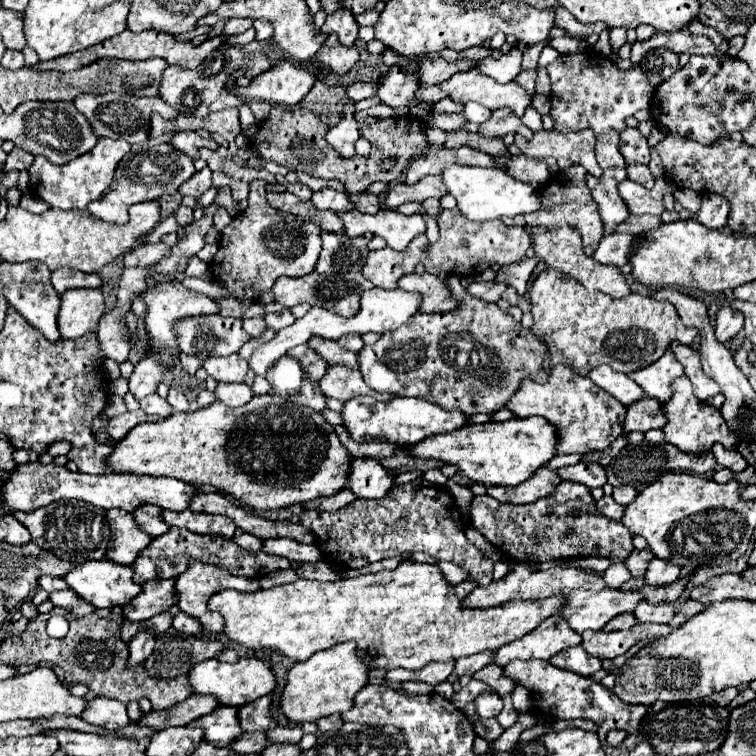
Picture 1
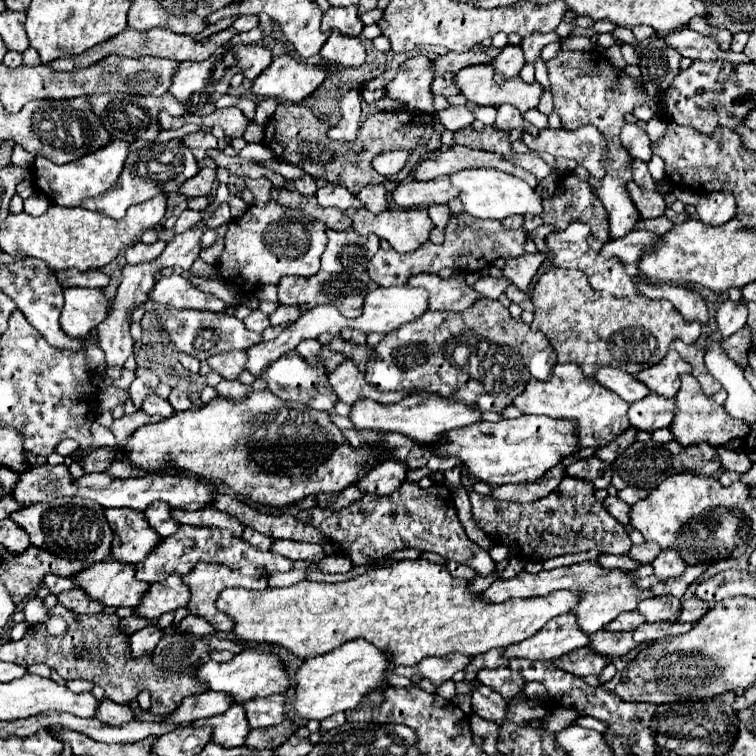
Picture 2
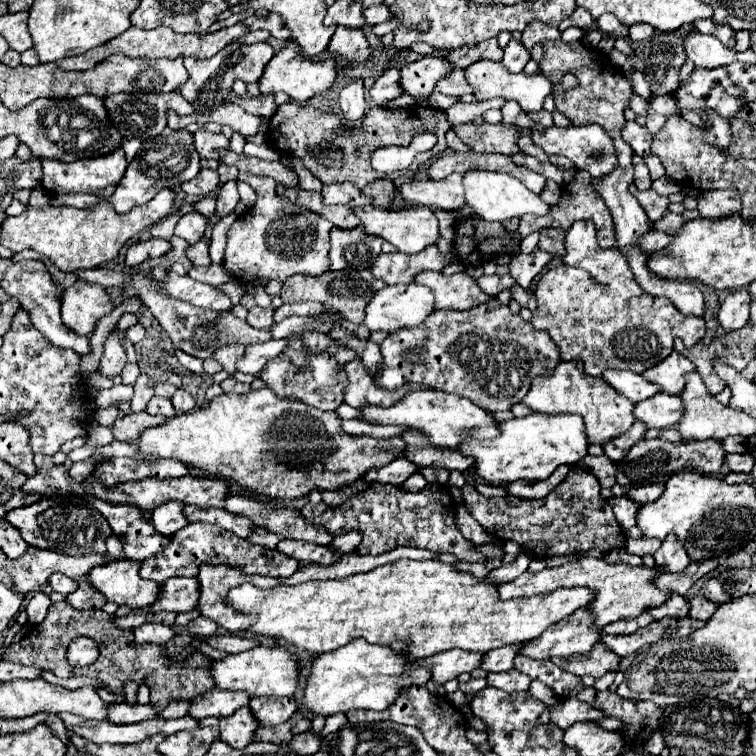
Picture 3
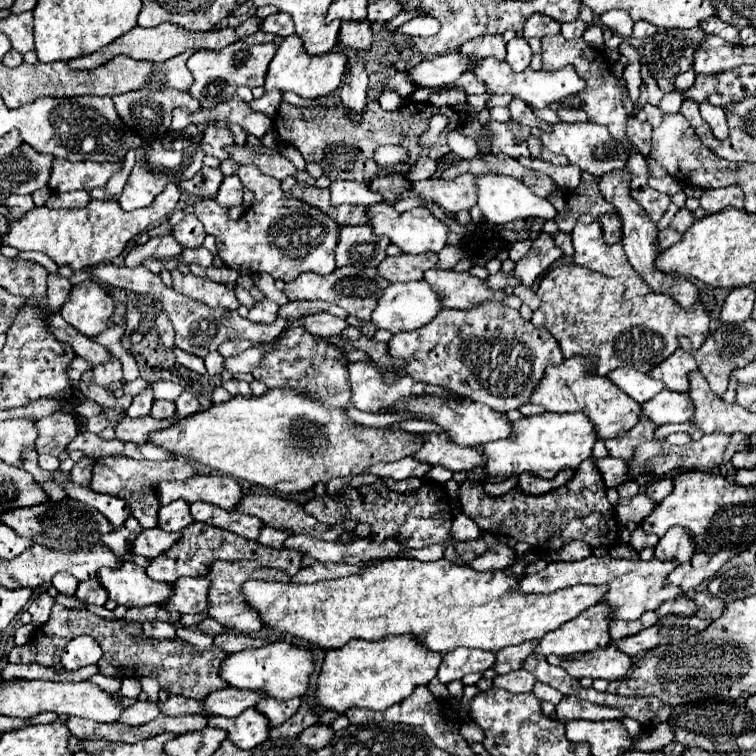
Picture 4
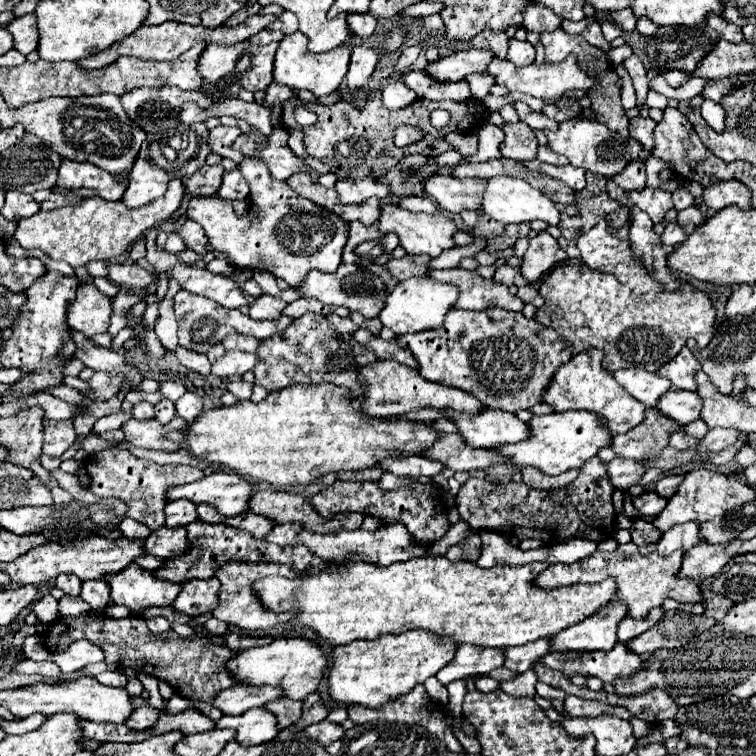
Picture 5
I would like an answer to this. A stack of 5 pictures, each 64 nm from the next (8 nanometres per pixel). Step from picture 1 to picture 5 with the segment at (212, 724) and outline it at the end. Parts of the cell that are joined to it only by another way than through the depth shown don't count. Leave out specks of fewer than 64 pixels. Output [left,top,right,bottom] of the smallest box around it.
[216,708,280,746]

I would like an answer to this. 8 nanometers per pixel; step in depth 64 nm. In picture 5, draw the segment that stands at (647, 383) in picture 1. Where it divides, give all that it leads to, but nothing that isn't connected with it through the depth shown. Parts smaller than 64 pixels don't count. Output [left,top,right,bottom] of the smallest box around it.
[658,346,702,390]

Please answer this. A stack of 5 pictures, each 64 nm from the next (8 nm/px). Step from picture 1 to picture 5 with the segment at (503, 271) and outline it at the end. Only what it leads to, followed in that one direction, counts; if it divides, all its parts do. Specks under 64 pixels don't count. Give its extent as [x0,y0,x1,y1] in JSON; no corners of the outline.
[522,230,566,282]

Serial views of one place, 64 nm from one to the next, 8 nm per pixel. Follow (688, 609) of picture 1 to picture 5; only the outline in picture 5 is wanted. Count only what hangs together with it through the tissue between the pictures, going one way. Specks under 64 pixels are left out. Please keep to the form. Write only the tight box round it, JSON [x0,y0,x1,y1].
[704,590,734,620]

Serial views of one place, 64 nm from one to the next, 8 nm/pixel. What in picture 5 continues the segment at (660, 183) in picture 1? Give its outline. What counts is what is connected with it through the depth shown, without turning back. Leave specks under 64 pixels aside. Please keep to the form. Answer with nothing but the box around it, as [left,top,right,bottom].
[628,188,672,224]

